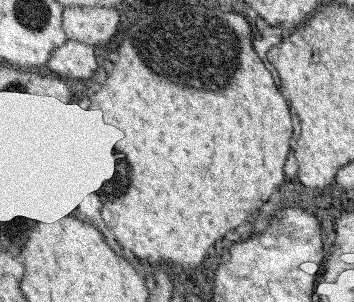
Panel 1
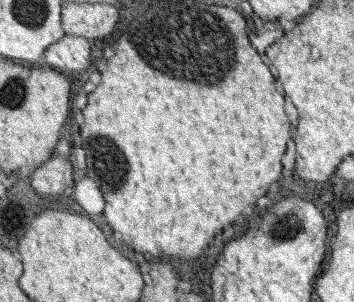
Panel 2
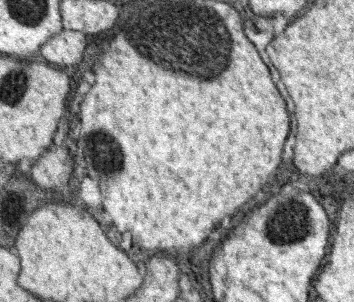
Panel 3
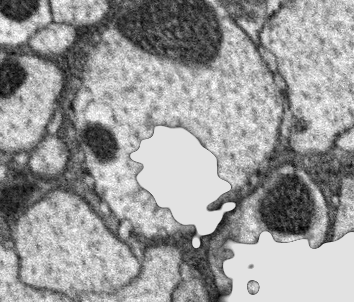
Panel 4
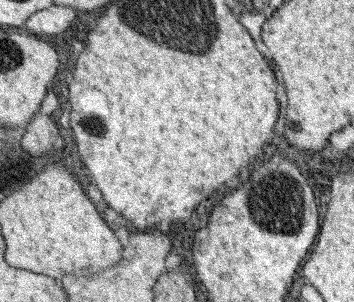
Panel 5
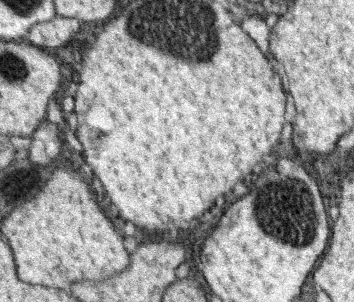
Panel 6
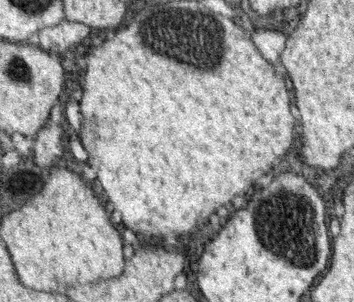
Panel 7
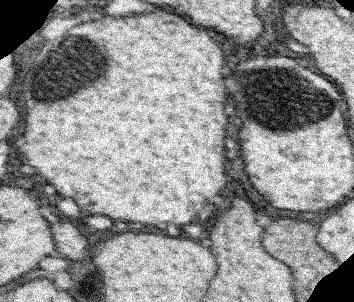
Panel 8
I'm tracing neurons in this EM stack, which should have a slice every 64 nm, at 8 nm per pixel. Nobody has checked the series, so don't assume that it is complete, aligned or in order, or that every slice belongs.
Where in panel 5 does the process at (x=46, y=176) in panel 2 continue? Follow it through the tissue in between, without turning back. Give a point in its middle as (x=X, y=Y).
(x=40, y=139)

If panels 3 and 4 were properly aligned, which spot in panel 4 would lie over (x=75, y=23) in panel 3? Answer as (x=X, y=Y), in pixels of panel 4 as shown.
(x=67, y=20)

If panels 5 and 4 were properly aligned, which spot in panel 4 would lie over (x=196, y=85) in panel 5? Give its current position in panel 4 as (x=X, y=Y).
(x=198, y=90)

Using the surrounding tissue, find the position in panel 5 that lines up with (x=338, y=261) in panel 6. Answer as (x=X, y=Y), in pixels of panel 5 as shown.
(x=327, y=252)

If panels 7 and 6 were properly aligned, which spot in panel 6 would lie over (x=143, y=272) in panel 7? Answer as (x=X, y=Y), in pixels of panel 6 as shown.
(x=143, y=259)

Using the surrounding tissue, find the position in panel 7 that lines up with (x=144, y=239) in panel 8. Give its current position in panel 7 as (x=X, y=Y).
(x=92, y=195)

